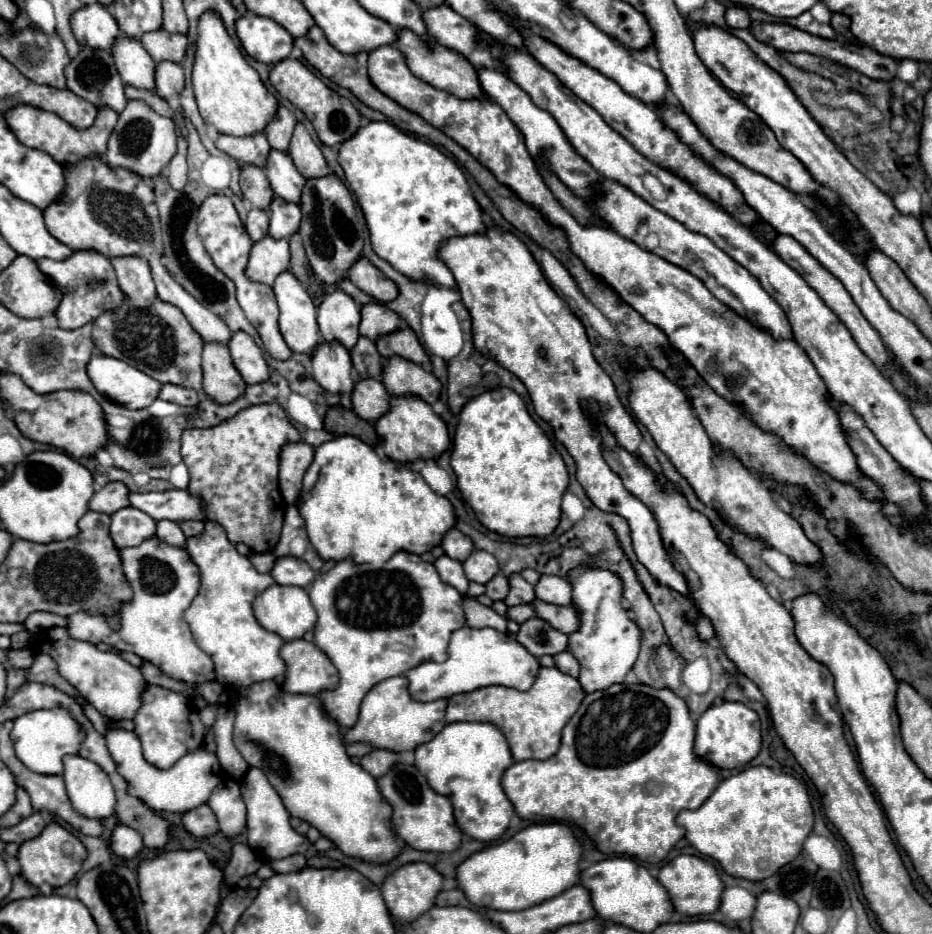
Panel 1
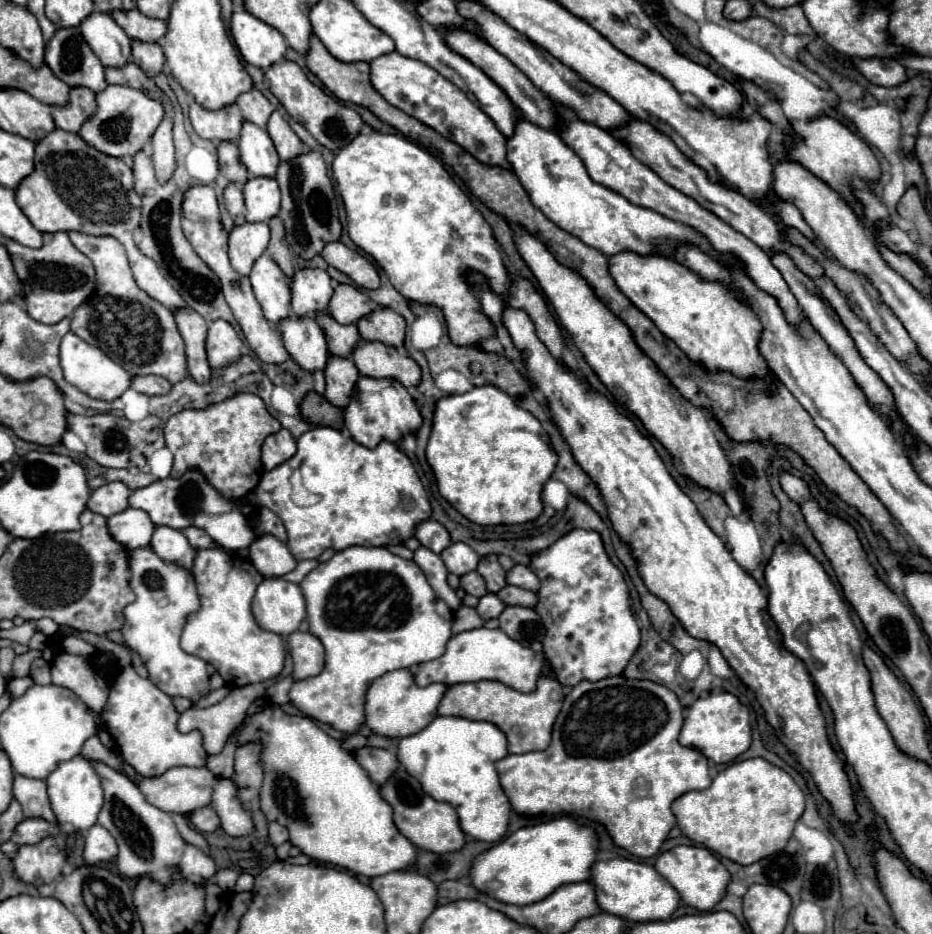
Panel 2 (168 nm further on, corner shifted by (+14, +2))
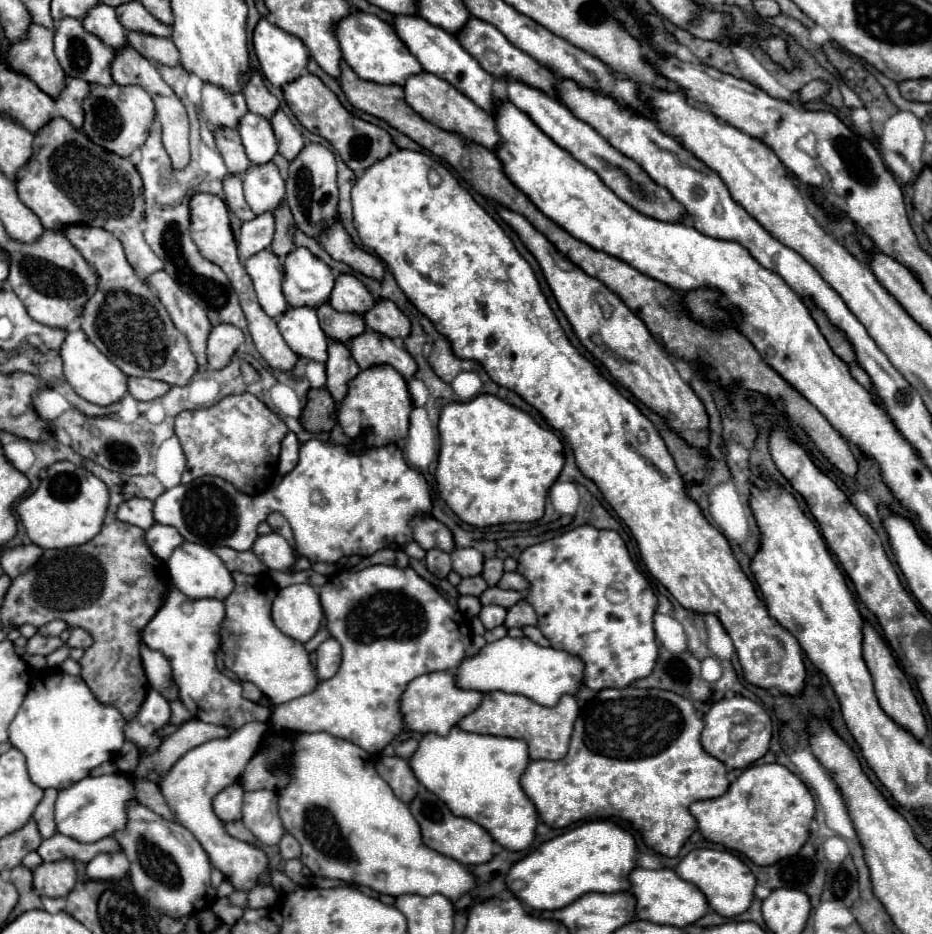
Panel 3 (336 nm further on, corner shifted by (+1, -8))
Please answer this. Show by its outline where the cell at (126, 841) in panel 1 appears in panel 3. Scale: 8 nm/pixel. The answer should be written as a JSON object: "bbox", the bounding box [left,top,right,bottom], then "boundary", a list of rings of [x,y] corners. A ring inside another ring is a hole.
{"bbox":[87,851,129,879],"boundary":[[[123,851],[100,853],[91,863],[87,863],[87,875],[89,879],[123,879],[129,867]]]}

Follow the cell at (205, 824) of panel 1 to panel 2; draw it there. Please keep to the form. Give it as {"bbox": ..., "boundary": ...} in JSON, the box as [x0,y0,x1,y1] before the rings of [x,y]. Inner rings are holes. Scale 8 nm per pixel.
{"bbox":[188,807,218,833],"boundary":[[[200,807],[196,811],[192,811],[188,815],[190,819],[190,825],[194,829],[198,829],[200,833],[206,833],[206,831],[216,831],[218,829],[218,815],[210,809],[210,807]]]}

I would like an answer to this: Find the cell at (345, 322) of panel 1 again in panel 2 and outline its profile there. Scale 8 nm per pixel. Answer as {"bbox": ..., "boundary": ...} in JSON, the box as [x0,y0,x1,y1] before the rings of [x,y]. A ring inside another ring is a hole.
{"bbox":[290,269,334,317],"boundary":[[[298,269],[290,281],[292,313],[296,317],[314,317],[320,311],[328,311],[334,295],[330,281],[322,269]]]}

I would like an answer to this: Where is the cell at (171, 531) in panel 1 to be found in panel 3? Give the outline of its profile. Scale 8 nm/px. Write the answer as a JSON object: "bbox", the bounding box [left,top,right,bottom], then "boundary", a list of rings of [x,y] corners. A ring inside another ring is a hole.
{"bbox":[167,543,235,601],"boundary":[[[183,543],[181,547],[177,547],[171,555],[171,559],[167,561],[169,573],[171,573],[171,581],[173,585],[187,595],[191,601],[197,599],[219,599],[223,601],[233,589],[235,589],[235,581],[231,571],[225,567],[225,563],[205,545],[197,545],[197,543]]]}

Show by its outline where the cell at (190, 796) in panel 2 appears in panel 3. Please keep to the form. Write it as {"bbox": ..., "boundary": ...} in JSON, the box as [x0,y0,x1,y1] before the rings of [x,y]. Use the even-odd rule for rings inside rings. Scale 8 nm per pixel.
{"bbox":[213,783,243,823],"boundary":[[[239,783],[223,789],[215,799],[213,799],[213,809],[215,813],[219,815],[219,819],[223,823],[229,823],[229,821],[237,821],[241,819],[243,811],[243,787]]]}

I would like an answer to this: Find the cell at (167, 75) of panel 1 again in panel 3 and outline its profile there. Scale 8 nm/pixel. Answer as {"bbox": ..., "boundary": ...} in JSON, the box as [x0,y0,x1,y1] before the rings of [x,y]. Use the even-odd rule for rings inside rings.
{"bbox":[125,31,179,67],"boundary":[[[127,31],[125,37],[143,57],[155,63],[163,63],[169,67],[179,63],[179,51],[171,41],[171,37],[157,37],[157,35],[147,35],[139,31]]]}

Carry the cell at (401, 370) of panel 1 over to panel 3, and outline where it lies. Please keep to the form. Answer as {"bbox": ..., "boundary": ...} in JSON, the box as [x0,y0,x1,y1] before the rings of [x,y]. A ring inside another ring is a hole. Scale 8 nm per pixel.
{"bbox":[347,329,417,379],"boundary":[[[367,329],[361,335],[353,337],[347,343],[347,347],[361,369],[387,363],[387,365],[395,367],[403,375],[403,379],[411,379],[417,371],[417,363],[403,347],[395,345],[393,339],[381,335],[373,329]]]}

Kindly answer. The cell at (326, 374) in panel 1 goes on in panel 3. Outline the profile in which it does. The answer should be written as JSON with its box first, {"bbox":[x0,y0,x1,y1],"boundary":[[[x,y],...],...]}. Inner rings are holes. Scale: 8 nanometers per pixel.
{"bbox":[277,307,327,361],"boundary":[[[289,307],[277,319],[277,327],[287,345],[307,359],[327,361],[327,337],[323,335],[313,307]]]}

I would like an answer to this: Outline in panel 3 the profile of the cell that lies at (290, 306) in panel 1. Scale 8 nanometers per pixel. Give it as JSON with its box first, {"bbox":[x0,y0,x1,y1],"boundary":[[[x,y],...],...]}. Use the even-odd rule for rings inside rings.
{"bbox":[245,249,289,317],"boundary":[[[263,249],[245,261],[245,269],[253,281],[263,311],[269,317],[279,317],[283,311],[287,311],[289,305],[283,299],[283,293],[279,291],[279,283],[283,283],[281,259],[273,251]]]}

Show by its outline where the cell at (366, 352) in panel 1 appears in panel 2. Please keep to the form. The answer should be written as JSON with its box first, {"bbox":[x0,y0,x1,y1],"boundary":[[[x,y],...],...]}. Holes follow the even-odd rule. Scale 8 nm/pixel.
{"bbox":[316,313,360,357],"boundary":[[[318,313],[316,323],[322,327],[322,331],[326,335],[330,355],[334,355],[334,357],[350,357],[352,351],[358,347],[360,333],[358,333],[356,325],[338,325],[326,313]]]}

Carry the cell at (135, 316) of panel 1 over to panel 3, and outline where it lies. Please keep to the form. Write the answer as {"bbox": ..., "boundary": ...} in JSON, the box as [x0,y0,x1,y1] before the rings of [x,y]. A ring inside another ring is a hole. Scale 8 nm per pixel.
{"bbox":[65,225,197,385],"boundary":[[[67,225],[65,237],[95,267],[99,277],[95,295],[81,309],[81,329],[125,375],[159,379],[169,385],[187,385],[197,371],[187,337],[175,329],[155,291],[145,285],[129,265],[119,239],[101,227]],[[141,317],[141,319],[139,319]]]}

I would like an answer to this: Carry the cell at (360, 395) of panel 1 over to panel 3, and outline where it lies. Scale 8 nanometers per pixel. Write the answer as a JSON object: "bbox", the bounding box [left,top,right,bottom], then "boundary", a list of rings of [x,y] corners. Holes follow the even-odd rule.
{"bbox":[327,341,361,403],"boundary":[[[329,341],[327,345],[327,391],[339,403],[347,393],[347,383],[361,371],[355,359],[351,359],[349,347],[339,341]]]}

